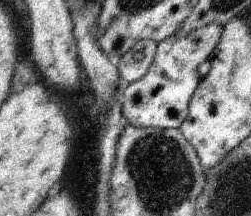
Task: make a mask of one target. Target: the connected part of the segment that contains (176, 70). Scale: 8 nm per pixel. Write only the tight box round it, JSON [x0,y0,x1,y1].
[120,24,223,128]

